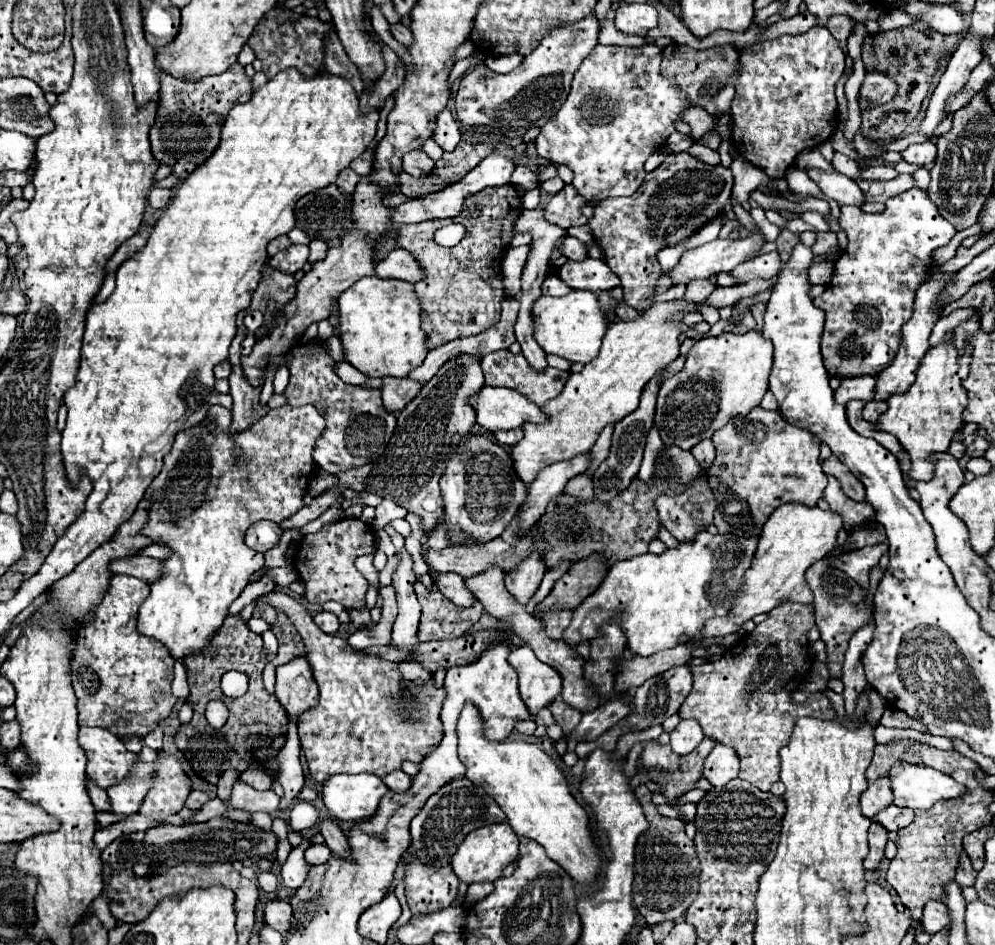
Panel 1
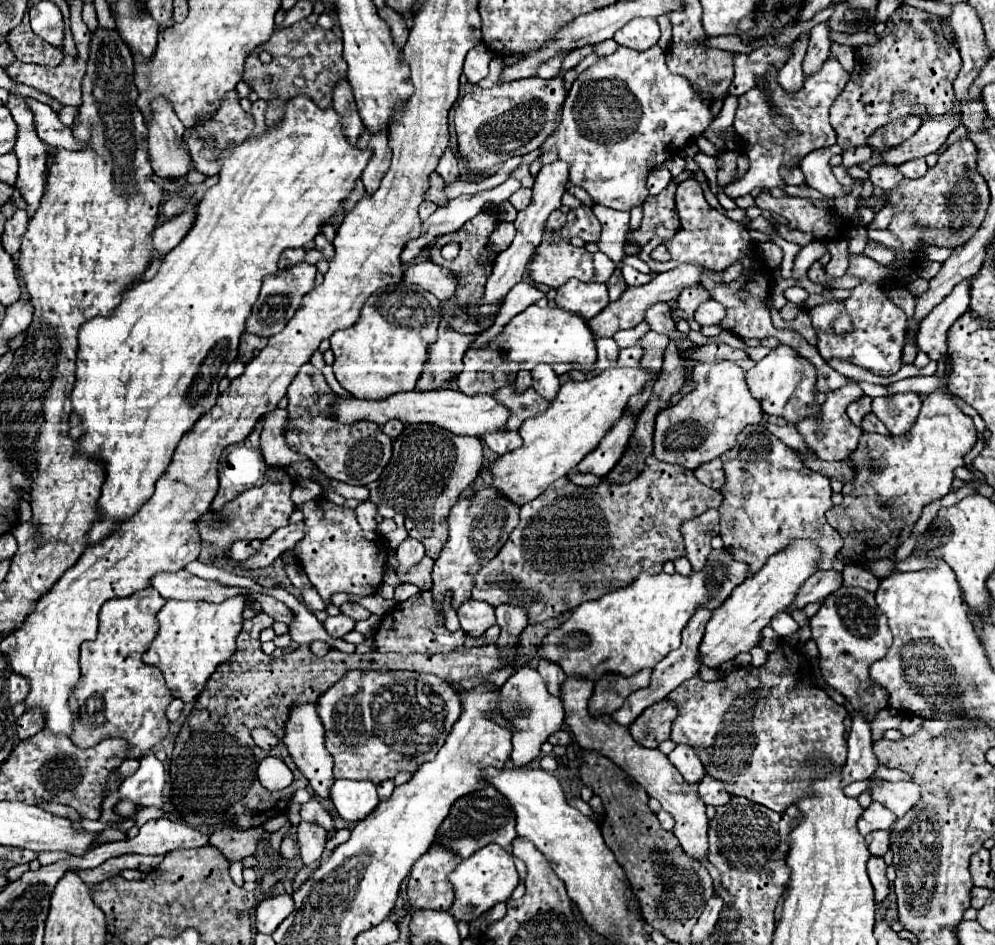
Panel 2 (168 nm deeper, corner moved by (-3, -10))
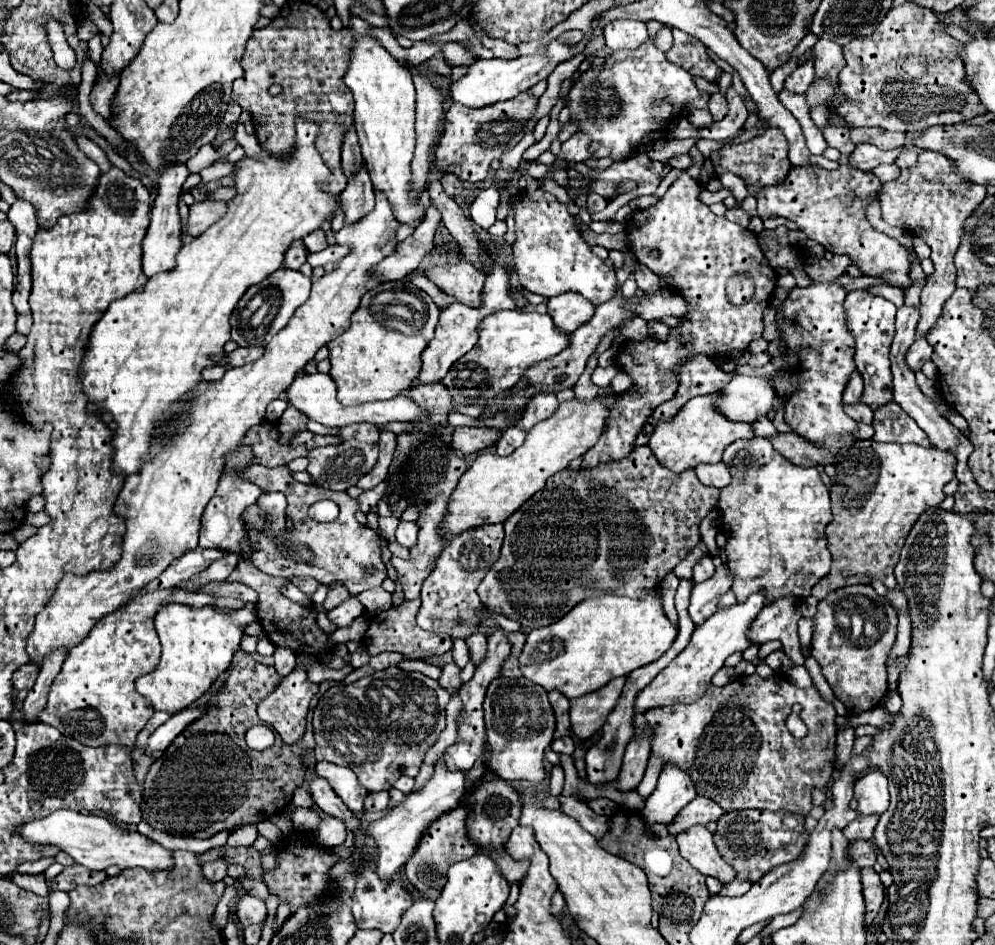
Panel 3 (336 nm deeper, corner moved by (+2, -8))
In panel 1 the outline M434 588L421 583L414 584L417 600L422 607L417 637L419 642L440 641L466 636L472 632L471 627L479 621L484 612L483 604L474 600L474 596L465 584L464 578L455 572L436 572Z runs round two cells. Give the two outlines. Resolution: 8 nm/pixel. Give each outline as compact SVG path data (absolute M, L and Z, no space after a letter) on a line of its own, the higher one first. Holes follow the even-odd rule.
M436 572L434 588L441 591L455 606L471 607L474 596L465 584L464 578L455 572Z
M421 583L414 584L414 591L420 603L420 607L422 607L420 621L417 627L417 637L420 643L466 636L466 634L472 632L471 627L473 627L474 623L479 621L484 612L483 604L480 604L478 600L474 600L471 607L459 607L455 606L455 603L447 599L445 595L442 595L441 591L435 588L427 588L427 586Z

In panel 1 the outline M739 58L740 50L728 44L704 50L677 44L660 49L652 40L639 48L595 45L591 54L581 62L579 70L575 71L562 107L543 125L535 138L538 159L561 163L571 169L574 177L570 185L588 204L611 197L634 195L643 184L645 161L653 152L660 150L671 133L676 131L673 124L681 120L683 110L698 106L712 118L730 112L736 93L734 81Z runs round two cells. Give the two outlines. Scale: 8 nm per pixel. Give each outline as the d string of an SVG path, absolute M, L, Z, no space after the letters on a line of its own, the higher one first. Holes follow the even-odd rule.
M648 40L645 46L628 48L612 44L597 44L575 71L568 97L535 138L539 160L563 164L573 172L573 183L579 196L588 204L602 199L634 195L643 184L647 158L660 150L674 133L674 122L681 120L681 112L690 107L679 86L661 76L662 49Z
M667 45L662 49L661 76L679 86L686 95L690 106L698 106L707 111L712 118L730 112L733 98L735 98L736 68L740 58L740 50L733 45L716 46L710 49L697 50L688 45Z

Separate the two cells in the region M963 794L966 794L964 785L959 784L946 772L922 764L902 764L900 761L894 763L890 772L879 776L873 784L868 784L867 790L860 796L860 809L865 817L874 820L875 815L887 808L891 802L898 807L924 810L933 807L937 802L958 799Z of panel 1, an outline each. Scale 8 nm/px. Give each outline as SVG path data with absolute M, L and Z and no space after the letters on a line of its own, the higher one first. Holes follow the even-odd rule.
M894 763L890 770L892 803L898 807L924 810L937 802L958 799L966 794L964 785L959 784L944 771L922 764Z
M890 772L883 774L868 784L867 790L860 796L860 809L863 815L870 820L874 820L875 815L879 814L884 808L887 808L893 801Z

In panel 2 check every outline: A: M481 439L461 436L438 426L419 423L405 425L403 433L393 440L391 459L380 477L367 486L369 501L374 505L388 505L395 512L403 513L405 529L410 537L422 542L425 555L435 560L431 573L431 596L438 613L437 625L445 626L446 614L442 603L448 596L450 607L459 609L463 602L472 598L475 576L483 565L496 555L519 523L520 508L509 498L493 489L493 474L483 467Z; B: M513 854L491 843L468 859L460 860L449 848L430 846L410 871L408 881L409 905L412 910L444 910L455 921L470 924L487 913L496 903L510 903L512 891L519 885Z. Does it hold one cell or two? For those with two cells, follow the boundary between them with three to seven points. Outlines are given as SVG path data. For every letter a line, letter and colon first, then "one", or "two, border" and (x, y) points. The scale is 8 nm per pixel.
A: two, border (484, 467), (451, 507), (446, 518), (448, 533), (438, 556), (434, 559)
B: two, border (461, 860), (447, 875), (447, 879), (454, 891), (449, 911)

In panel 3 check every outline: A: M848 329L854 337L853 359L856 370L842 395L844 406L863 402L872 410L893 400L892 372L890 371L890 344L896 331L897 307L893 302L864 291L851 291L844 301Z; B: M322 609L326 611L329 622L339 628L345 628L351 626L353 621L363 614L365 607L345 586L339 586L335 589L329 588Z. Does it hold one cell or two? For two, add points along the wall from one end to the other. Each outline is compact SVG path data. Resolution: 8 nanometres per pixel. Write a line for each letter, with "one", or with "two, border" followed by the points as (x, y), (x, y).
A: two, border (857, 370), (863, 382), (862, 401)
B: two, border (352, 596), (339, 604), (326, 611)

